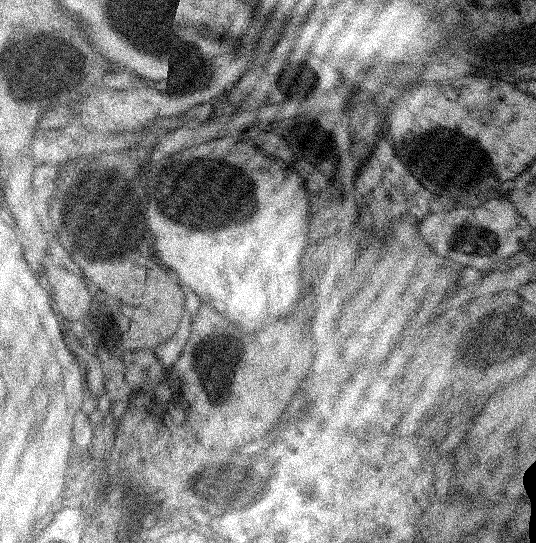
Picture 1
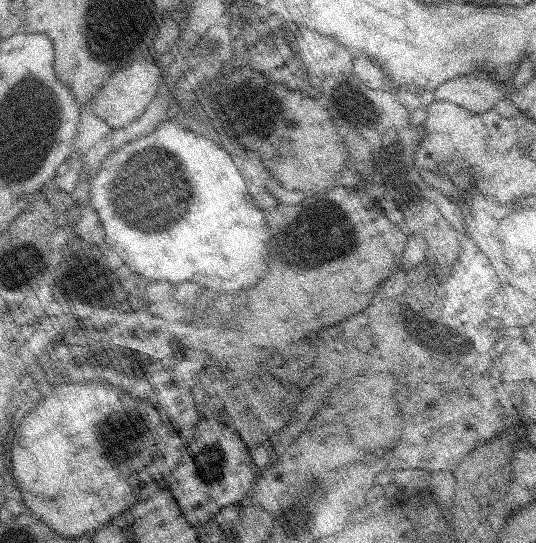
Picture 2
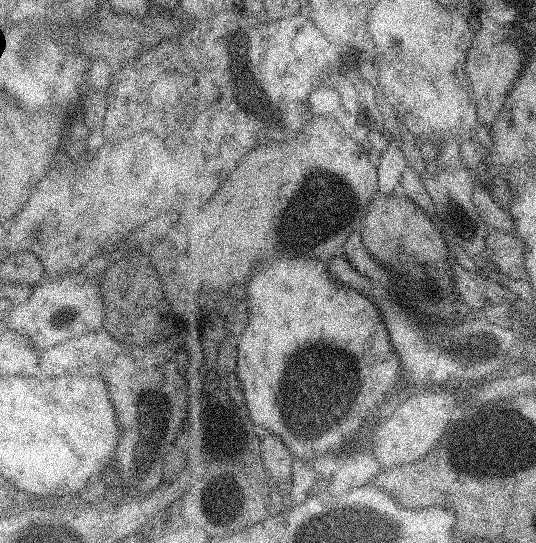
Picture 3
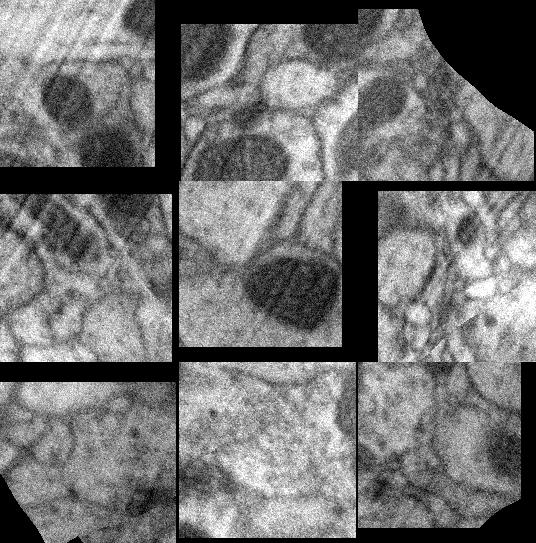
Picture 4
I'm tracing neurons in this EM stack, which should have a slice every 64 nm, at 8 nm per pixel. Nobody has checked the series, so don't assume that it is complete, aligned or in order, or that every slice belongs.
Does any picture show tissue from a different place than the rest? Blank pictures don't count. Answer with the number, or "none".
none

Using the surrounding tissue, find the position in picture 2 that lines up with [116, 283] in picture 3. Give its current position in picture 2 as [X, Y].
[255, 420]

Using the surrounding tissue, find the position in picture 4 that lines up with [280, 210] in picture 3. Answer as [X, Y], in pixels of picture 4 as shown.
[268, 318]

